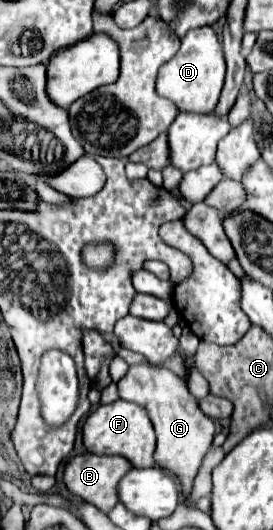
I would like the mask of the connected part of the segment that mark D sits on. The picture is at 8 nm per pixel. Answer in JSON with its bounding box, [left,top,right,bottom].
[157,28,225,114]

